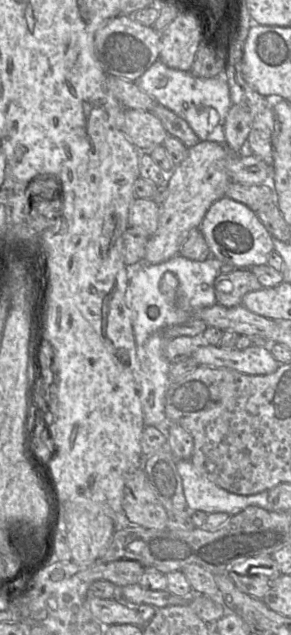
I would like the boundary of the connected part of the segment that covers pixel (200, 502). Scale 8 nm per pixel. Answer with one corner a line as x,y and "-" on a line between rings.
176,460
182,479
183,492
190,511
201,510
207,514
223,512
236,515
248,506
272,511
268,491
254,495
238,495
226,491
203,476
190,460

